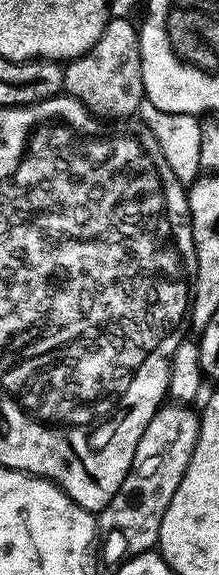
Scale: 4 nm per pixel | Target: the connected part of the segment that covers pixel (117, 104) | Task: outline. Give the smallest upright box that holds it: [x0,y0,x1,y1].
[64,17,146,119]

